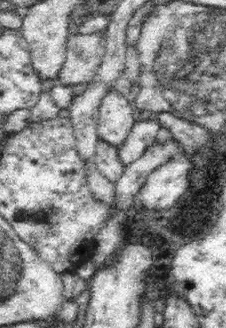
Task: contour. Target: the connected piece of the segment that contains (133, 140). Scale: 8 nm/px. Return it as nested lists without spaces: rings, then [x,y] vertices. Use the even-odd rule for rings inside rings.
[[[137,116],[127,138],[123,141],[123,144],[118,146],[118,155],[121,162],[127,166],[134,160],[141,158],[143,152],[156,142],[160,127],[160,123],[156,120],[150,118],[149,120],[141,120]]]

